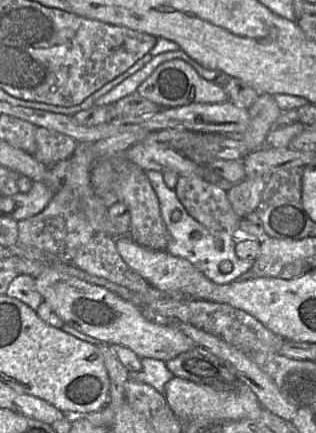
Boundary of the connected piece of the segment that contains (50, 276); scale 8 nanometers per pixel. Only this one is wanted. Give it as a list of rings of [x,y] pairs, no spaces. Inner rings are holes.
[[[48,268],[35,278],[35,287],[43,297],[43,303],[48,305],[64,324],[94,339],[128,347],[140,358],[166,362],[197,346],[193,339],[177,327],[146,319],[138,306],[101,286]]]

